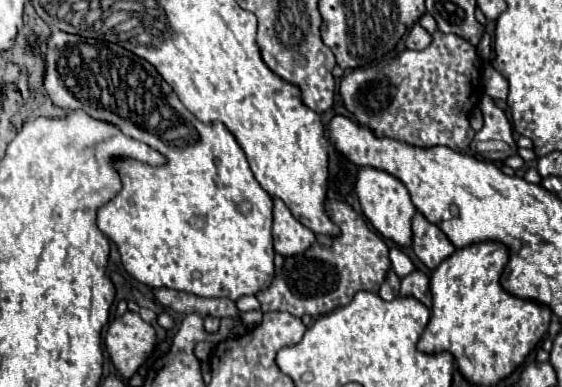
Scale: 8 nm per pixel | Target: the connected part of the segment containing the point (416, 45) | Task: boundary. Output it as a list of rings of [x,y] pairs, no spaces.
[[[415,24],[415,26],[409,30],[407,38],[405,38],[405,46],[407,46],[409,50],[423,50],[423,48],[427,48],[429,44],[431,44],[431,34],[429,34],[425,28],[421,28],[419,24]]]

